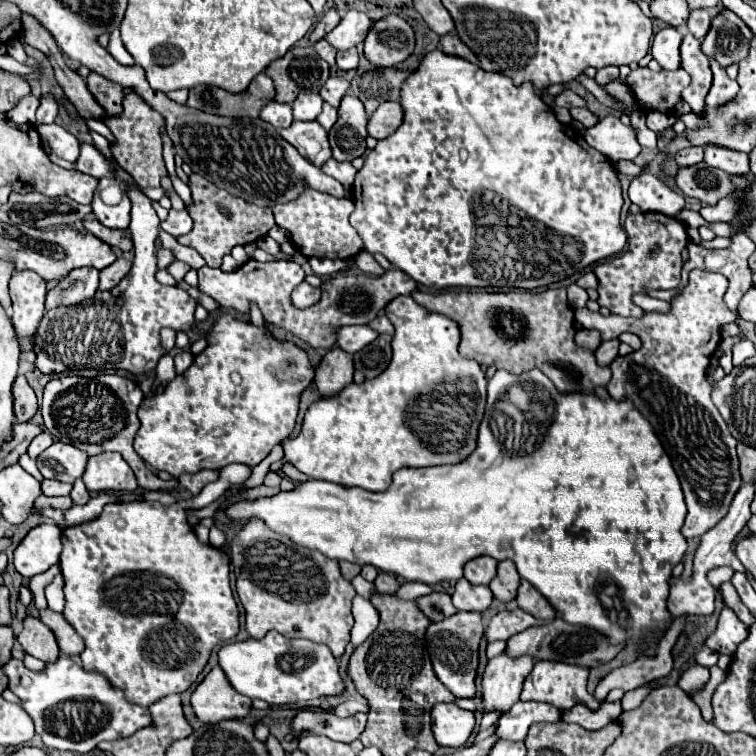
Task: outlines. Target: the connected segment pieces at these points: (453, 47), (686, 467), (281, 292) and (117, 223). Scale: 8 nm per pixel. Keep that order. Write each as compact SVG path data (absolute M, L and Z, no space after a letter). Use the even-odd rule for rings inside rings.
M449 33L449 35L441 37L441 49L447 55L455 55L455 57L461 57L469 63L477 63L477 57L469 51L469 47L465 47L465 43L461 43L461 39L457 39L455 33Z
M693 269L689 283L671 301L669 313L653 311L635 319L613 313L601 315L587 307L575 309L575 319L585 329L597 329L603 339L613 339L629 331L643 341L639 351L617 357L617 361L609 365L613 377L607 383L607 391L613 399L627 397L635 403L635 407L649 419L671 457L687 503L687 517L681 529L685 539L701 537L715 527L729 513L729 505L743 483L735 453L737 441L731 437L727 423L713 405L713 387L707 383L709 359L721 341L721 327L737 319L723 301L727 285L729 281L721 273ZM719 477L729 477L729 481L717 481Z
M249 259L233 273L223 273L221 269L201 267L199 269L199 289L213 297L221 307L235 309L239 313L249 313L249 303L255 301L265 317L265 323L273 329L283 329L307 341L315 349L331 349L337 341L337 331L345 325L367 325L371 323L379 311L385 309L389 301L399 295L411 295L417 289L417 283L403 271L391 269L385 275L337 275L327 279L321 285L321 299L307 307L297 309L291 303L290 295L299 283L304 280L305 272L297 263L275 261L275 263L259 263Z
M95 193L91 207L93 207L95 217L97 217L105 227L111 227L111 229L127 229L127 227L129 227L129 213L131 213L131 201L129 201L129 197L123 197L121 205L107 207L107 205L101 201L101 197Z

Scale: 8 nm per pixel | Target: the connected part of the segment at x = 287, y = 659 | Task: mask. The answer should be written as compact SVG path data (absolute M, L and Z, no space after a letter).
M269 631L263 639L223 645L219 651L219 665L229 683L241 695L263 699L277 707L345 693L345 683L339 675L339 661L331 655L327 645L313 643L309 639L289 639L277 631Z

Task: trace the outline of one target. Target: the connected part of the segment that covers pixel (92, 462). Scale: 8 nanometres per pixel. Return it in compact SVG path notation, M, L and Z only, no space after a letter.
M99 453L89 457L87 469L83 473L83 483L91 493L99 491L135 491L137 479L127 467L125 459L117 453Z

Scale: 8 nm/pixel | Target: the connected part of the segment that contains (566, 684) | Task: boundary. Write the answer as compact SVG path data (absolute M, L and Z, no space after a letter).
M537 661L533 671L529 673L529 677L525 679L525 685L521 691L521 701L543 701L543 703L551 703L559 709L568 710L568 700L575 700L577 703L587 705L589 709L597 711L601 701L597 701L593 695L587 693L587 689L585 689L587 677L589 677L589 669L581 667L581 665L569 665L569 663L559 663L559 661Z

